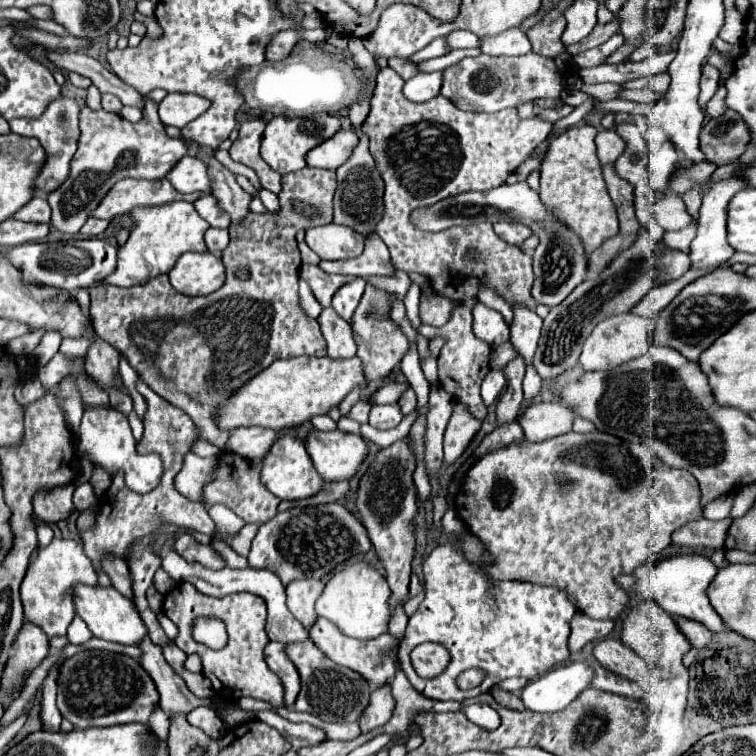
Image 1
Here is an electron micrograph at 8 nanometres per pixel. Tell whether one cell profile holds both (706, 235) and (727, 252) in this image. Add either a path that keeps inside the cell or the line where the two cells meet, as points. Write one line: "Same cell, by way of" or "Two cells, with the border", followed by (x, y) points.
Same cell, by way of (713, 249)

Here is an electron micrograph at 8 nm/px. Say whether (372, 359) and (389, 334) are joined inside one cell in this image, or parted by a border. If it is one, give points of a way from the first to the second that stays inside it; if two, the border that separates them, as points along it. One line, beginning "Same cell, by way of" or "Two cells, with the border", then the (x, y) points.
Same cell, by way of (374, 344)

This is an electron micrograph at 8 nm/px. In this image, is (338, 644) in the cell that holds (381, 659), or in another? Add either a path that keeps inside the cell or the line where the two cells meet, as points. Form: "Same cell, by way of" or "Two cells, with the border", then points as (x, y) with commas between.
Same cell, by way of (344, 660)

